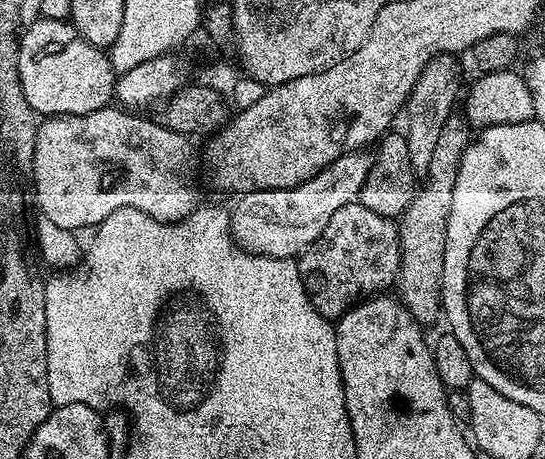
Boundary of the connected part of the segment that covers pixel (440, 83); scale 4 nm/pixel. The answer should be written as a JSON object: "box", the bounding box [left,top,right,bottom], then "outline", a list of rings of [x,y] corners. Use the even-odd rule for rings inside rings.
{"box":[403,55,461,177],"outline":[[[436,55],[432,61],[419,73],[419,81],[409,94],[407,115],[409,111],[409,128],[403,131],[407,141],[407,153],[411,157],[413,174],[424,177],[431,166],[431,157],[434,156],[435,144],[439,141],[439,133],[443,125],[455,114],[461,91],[461,67],[457,64],[457,55]],[[457,94],[458,99],[457,99]]]}

